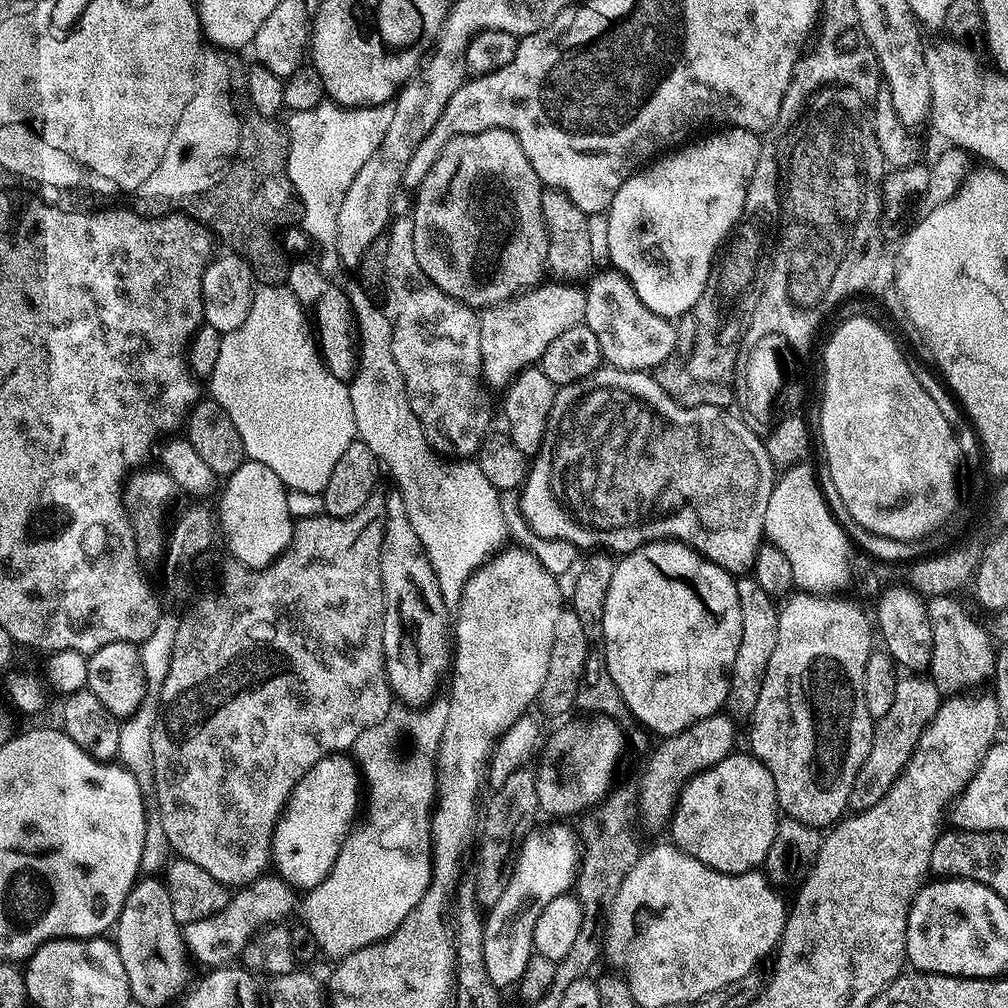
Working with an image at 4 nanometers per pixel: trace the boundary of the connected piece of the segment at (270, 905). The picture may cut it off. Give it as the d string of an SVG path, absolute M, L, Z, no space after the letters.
M262 875L253 884L245 884L243 888L233 891L228 897L227 906L210 918L183 925L184 947L188 949L189 957L195 963L197 960L200 964L208 964L204 966L209 969L231 965L235 961L232 959L235 956L237 959L243 953L261 929L265 926L279 925L291 912L293 915L297 900L297 893L279 876Z

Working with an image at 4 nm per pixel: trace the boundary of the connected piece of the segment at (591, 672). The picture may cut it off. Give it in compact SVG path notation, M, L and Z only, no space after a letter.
M604 550L593 551L589 556L592 557L586 562L584 560L579 565L575 575L571 577L571 580L573 580L570 610L574 614L578 614L578 622L582 626L582 631L586 633L589 645L596 646L589 651L586 658L586 666L584 667L584 673L578 686L578 694L576 695L576 708L579 711L584 711L581 712L584 714L599 714L608 716L617 722L624 722L624 719L626 721L629 719L630 713L628 707L624 705L624 699L618 690L618 686L614 686L614 678L610 678L608 667L606 666L606 654L603 647L600 647L604 642L602 614L604 613L604 603L606 602L606 590L610 590L610 578L614 578L616 560Z

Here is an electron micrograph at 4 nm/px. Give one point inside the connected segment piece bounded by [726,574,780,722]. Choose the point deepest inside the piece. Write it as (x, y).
(760, 614)

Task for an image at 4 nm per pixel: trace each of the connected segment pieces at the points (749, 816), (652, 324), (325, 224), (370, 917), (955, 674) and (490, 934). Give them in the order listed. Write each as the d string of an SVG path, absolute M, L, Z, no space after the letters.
M733 751L731 756L722 758L722 762L710 766L688 781L687 786L680 791L676 811L672 813L670 821L671 843L690 854L690 858L726 874L742 874L759 869L770 850L770 842L774 842L778 823L776 791L770 770L766 770L766 766L762 766L755 756L740 751Z
M597 271L586 284L584 323L590 330L594 330L601 357L611 367L631 372L648 372L659 368L674 350L676 324L669 317L654 314L654 310L650 310L650 306L638 298L634 286L622 272L607 271Z
M325 102L314 106L314 110L302 110L301 112L293 112L287 117L286 131L288 133L288 170L289 178L293 182L293 188L299 197L300 204L303 208L303 213L299 217L299 227L303 228L304 235L309 241L321 244L322 247L328 250L335 249L336 239L338 238L338 209L342 206L342 198L346 198L346 190L350 190L350 182L354 182L354 178L358 175L358 170L362 170L362 165L370 159L370 154L374 154L374 150L378 150L378 146L382 142L382 137L386 134L386 129L390 126L390 121L394 119L394 103L375 104L369 108L346 108L342 104L335 102Z
M437 698L419 710L412 706L393 706L386 719L358 734L354 760L363 783L364 780L368 783L368 800L366 796L362 819L344 839L342 850L338 850L338 858L327 878L318 887L307 889L298 904L298 916L300 912L304 919L301 920L303 927L314 934L317 949L323 955L325 952L333 956L333 961L339 962L343 956L354 954L354 950L362 950L394 934L394 930L402 926L406 914L422 902L422 894L426 894L430 886L436 755L442 742L442 730L446 730L446 714L450 714L450 706L444 698Z
M955 595L938 596L927 601L932 635L932 653L930 654L930 678L941 694L948 694L952 684L958 690L972 690L975 684L987 681L996 669L997 649L989 629L974 620L956 601Z
M548 822L545 828L533 827L528 837L520 843L520 853L516 856L514 874L510 874L510 882L506 886L502 898L487 909L484 922L484 941L482 954L486 958L486 974L490 974L490 982L501 990L519 985L522 974L526 971L526 962L534 954L534 922L538 922L538 914L554 898L569 895L576 883L576 875L580 871L582 845L577 833L567 828L564 822Z

